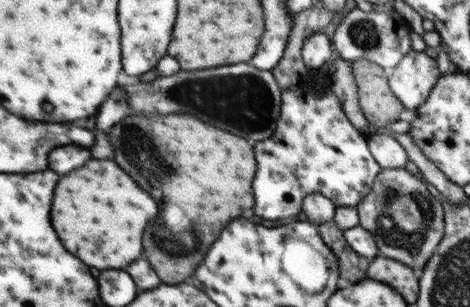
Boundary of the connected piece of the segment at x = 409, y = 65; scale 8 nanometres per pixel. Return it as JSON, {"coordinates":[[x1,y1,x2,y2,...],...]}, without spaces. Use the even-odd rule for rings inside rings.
{"coordinates":[[410,50,388,74,390,90,406,110,415,110,426,98,441,73,436,60,426,54]]}

